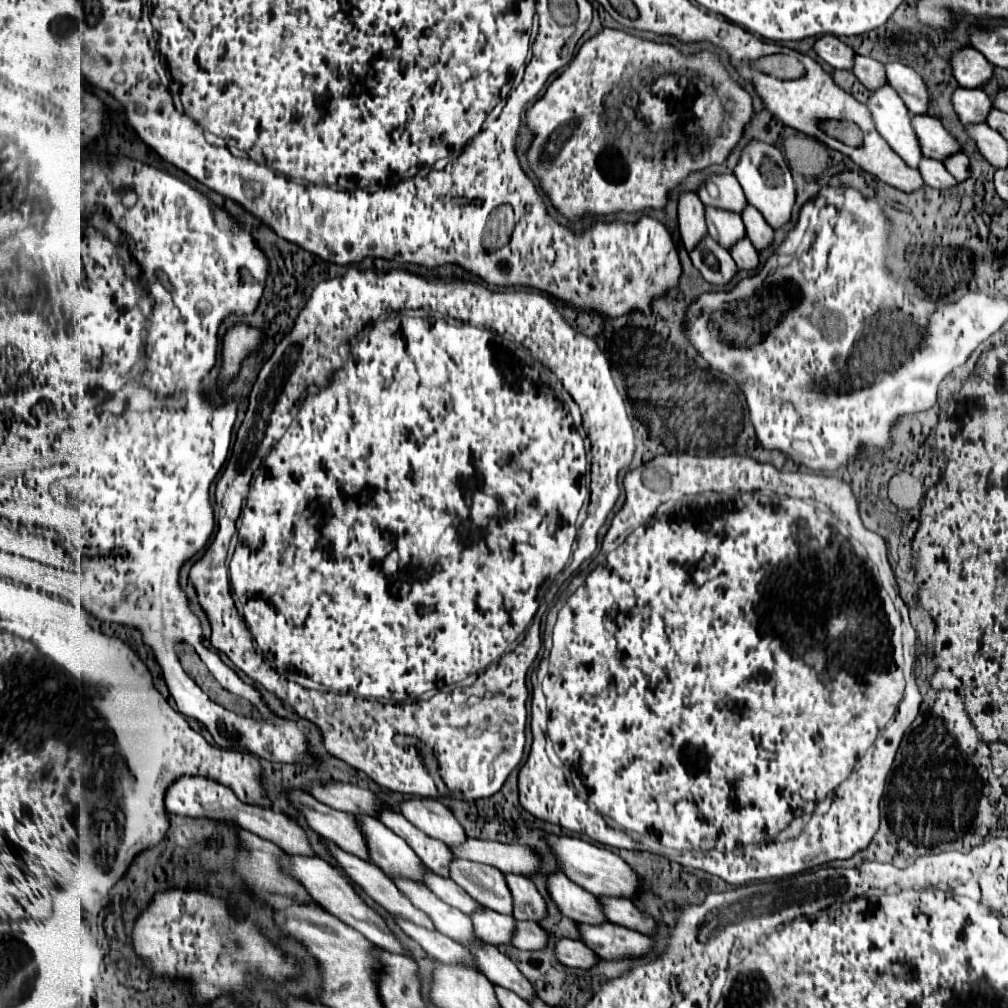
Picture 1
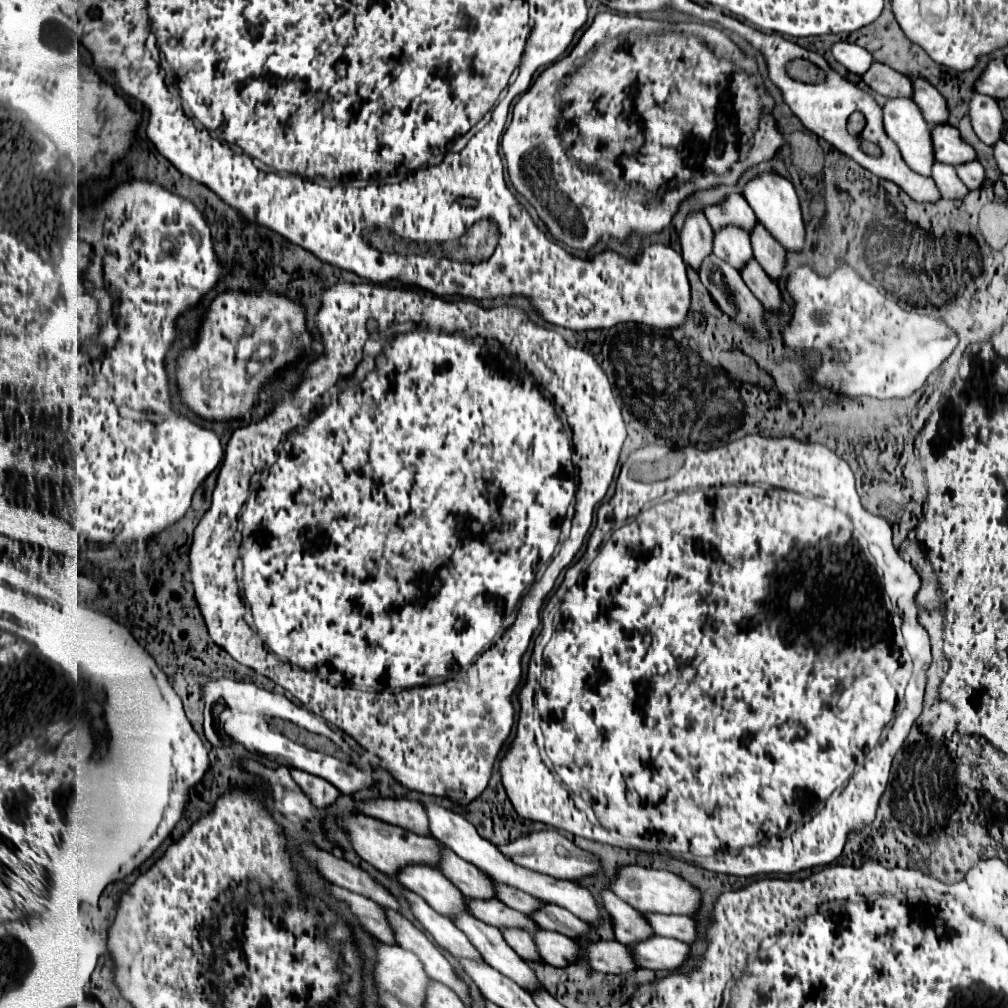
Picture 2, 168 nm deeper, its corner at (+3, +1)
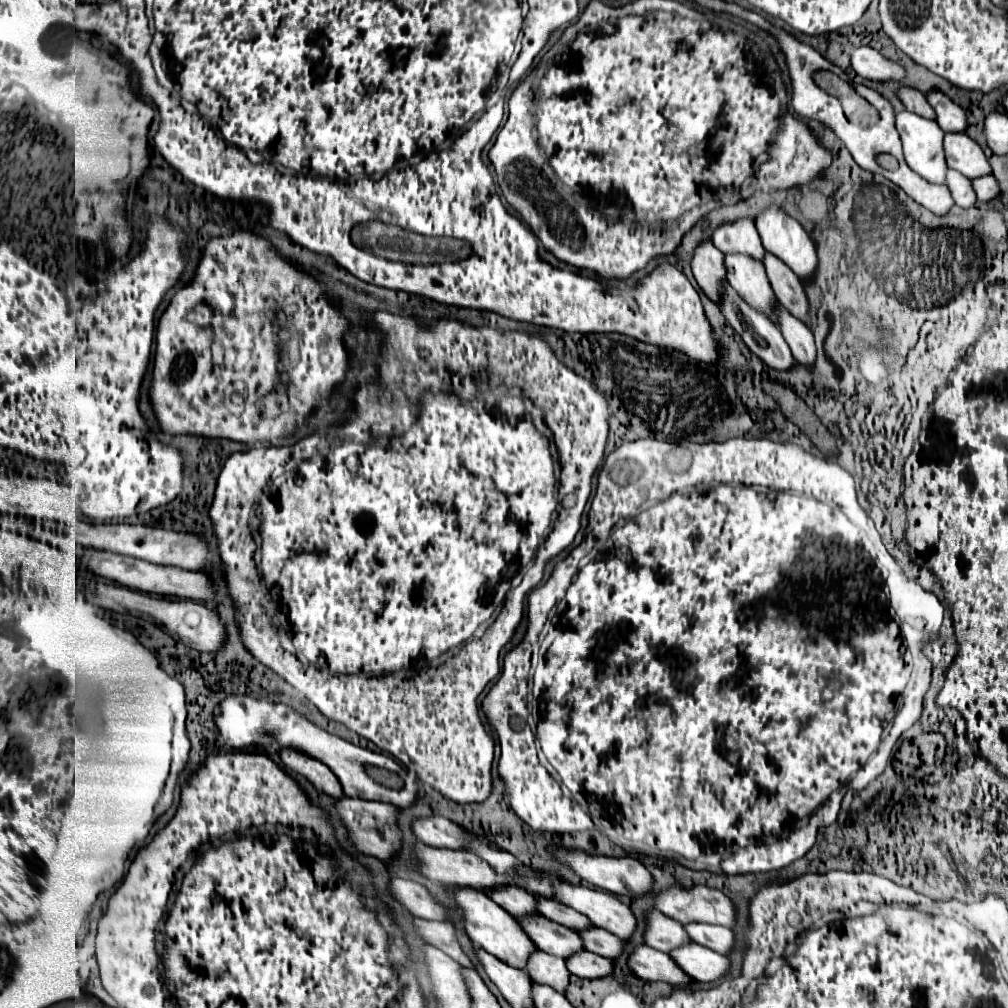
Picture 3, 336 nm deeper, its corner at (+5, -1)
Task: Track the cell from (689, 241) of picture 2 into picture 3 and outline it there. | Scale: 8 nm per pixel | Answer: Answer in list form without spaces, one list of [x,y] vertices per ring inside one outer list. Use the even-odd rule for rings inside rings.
[[[702,242],[696,248],[696,254],[692,258],[692,272],[700,290],[710,300],[720,304],[726,292],[722,286],[722,282],[726,282],[726,268],[724,268],[724,254],[712,242]]]

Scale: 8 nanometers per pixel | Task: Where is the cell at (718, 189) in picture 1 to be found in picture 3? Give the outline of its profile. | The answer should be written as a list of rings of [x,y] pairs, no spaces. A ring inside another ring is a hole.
[[[742,218],[738,222],[718,226],[712,236],[712,242],[724,254],[744,254],[760,262],[764,260],[766,254],[758,230],[754,226],[754,220],[750,218]]]

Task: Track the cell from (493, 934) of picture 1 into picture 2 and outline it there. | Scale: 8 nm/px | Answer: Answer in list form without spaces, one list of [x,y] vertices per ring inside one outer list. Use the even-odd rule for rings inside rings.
[[[500,928],[502,938],[510,944],[510,948],[524,960],[540,960],[536,956],[536,946],[532,944],[532,936],[524,928]]]

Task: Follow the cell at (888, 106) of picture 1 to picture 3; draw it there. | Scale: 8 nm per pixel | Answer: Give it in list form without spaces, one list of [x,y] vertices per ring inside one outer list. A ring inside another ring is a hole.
[[[904,110],[896,116],[896,128],[902,138],[908,166],[928,182],[946,184],[944,132],[938,122]]]

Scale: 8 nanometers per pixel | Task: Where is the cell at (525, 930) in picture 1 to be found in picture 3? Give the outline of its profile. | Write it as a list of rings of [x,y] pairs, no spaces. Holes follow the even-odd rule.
[[[592,952],[574,954],[574,958],[566,960],[566,968],[580,978],[604,978],[608,974],[614,974],[614,960],[602,958]]]

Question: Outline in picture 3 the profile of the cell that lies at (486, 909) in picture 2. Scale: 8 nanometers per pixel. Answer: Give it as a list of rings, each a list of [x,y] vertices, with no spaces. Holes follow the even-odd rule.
[[[542,916],[518,918],[518,922],[522,922],[522,928],[530,934],[530,938],[534,938],[534,944],[548,954],[554,954],[560,958],[570,958],[570,956],[586,950],[580,934],[562,924],[550,922]]]

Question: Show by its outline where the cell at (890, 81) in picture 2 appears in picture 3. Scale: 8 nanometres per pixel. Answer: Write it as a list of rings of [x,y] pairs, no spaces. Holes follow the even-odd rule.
[[[904,86],[900,90],[900,100],[904,102],[904,106],[906,106],[908,112],[914,112],[914,114],[918,114],[922,118],[928,118],[928,120],[934,120],[936,118],[932,106],[928,104],[928,100],[926,100],[926,96],[922,92]]]

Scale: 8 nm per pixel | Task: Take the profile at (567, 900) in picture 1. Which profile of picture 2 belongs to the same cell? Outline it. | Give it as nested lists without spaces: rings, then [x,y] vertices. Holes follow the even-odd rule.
[[[608,890],[600,894],[600,904],[612,918],[612,928],[614,928],[614,938],[622,944],[630,944],[632,940],[642,940],[648,938],[652,928],[644,924],[644,916],[636,912],[632,906],[620,902],[620,898]]]

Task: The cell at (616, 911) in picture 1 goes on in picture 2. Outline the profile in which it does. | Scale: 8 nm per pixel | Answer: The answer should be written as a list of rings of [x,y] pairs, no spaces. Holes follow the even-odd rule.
[[[644,914],[654,934],[676,938],[682,942],[694,942],[696,938],[696,922],[690,916],[666,916],[666,914]]]

